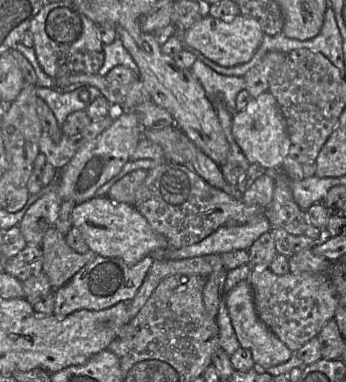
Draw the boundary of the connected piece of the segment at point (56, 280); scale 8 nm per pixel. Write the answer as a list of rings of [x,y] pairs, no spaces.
[[[44,219],[38,221],[38,227],[43,234],[42,272],[47,275],[53,290],[59,289],[91,262],[96,254],[92,250],[83,254],[74,251],[68,246],[65,236]]]

